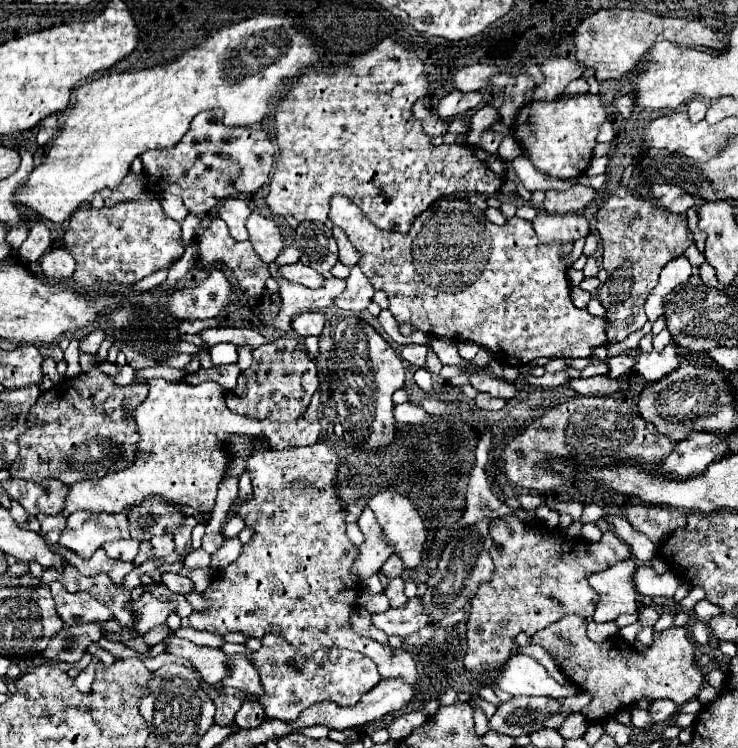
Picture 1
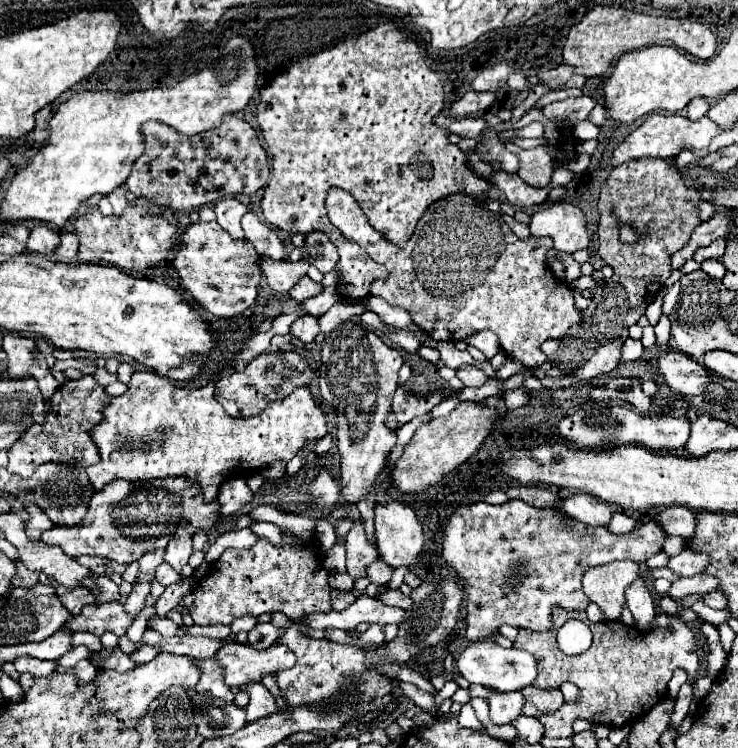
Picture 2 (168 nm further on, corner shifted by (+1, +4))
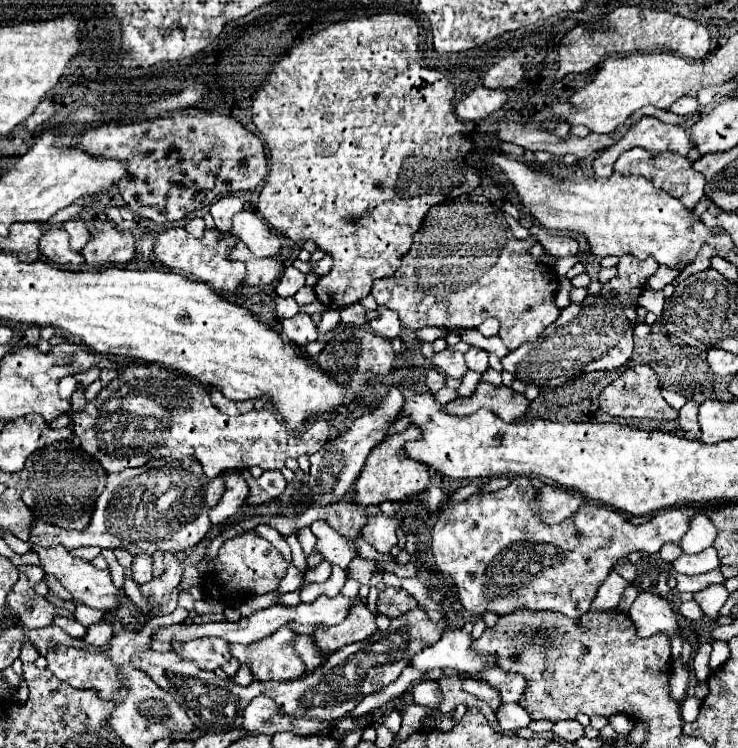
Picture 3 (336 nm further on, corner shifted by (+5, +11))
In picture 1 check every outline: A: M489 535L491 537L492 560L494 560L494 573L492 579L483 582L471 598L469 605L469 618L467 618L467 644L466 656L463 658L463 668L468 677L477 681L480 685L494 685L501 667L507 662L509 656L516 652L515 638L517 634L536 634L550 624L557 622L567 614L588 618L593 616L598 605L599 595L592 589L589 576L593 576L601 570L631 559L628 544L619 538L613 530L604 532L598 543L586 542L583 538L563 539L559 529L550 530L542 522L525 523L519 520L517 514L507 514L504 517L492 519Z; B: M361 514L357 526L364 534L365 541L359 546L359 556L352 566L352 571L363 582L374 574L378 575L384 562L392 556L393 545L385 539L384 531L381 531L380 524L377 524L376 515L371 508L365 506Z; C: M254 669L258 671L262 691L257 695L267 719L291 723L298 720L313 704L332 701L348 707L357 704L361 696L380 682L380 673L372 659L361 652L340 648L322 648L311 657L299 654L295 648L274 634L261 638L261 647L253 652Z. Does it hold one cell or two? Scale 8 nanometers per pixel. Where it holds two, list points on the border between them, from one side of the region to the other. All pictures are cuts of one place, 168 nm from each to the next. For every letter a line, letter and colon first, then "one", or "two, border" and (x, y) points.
A: one
B: one
C: one

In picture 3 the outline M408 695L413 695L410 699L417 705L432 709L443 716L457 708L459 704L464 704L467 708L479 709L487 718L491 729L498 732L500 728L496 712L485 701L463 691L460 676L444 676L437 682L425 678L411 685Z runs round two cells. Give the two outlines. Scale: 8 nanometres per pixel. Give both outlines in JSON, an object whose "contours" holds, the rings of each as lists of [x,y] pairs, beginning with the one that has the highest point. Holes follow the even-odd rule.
{"contours":[[[[444,676],[437,680],[437,685],[442,693],[442,700],[434,708],[435,713],[447,715],[451,710],[457,708],[459,704],[466,705],[467,708],[475,708],[482,711],[483,715],[487,718],[491,729],[498,732],[499,722],[497,721],[496,712],[493,711],[478,697],[466,693],[462,688],[462,678],[460,676]]],[[[427,678],[421,680],[417,684],[411,685],[408,695],[413,695],[413,698],[410,699],[417,705],[422,705],[432,710],[434,710],[442,700],[442,693],[437,682]]]]}

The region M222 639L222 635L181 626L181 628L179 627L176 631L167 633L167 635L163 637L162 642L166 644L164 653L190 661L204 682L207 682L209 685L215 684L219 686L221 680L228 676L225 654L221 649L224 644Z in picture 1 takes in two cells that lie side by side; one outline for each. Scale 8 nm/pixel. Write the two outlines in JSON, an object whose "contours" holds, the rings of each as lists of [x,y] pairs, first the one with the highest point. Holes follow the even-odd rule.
{"contours":[[[[181,626],[181,628],[179,627],[176,631],[173,632],[173,634],[177,638],[186,639],[189,642],[193,642],[194,644],[200,646],[221,649],[224,644],[222,635],[194,630],[192,627]]],[[[172,631],[163,637],[162,642],[166,644],[164,653],[190,661],[202,680],[209,685],[219,686],[221,680],[228,676],[222,649],[196,645],[186,639],[177,638]]]]}

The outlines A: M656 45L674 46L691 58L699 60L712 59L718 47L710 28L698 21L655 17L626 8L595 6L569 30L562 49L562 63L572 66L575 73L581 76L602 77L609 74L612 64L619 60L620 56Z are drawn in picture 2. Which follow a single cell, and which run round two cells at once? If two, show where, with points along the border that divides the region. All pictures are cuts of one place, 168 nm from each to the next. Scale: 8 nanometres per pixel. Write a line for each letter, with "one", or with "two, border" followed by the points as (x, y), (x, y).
A: one

